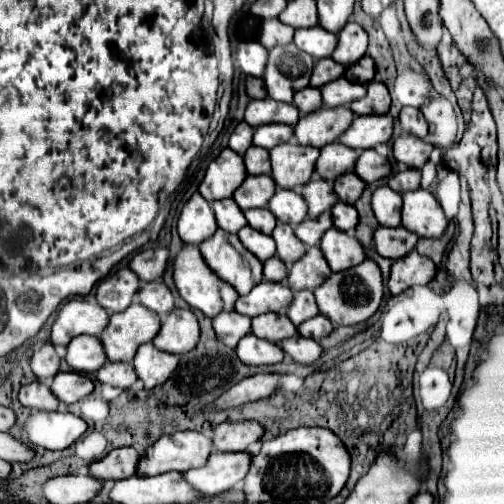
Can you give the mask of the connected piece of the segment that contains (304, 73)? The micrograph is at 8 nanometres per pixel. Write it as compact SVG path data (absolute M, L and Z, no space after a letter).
M295 44L269 50L269 62L263 74L269 98L293 104L293 94L309 86L313 64L313 58L295 48Z

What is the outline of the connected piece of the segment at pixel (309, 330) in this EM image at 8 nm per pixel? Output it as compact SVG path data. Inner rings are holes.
M319 314L319 316L307 320L307 322L303 322L303 324L299 326L299 334L301 334L301 336L313 338L313 340L317 340L317 342L319 342L321 338L329 336L333 330L335 330L335 326L333 326L331 320L327 320L327 316L323 316L323 314Z

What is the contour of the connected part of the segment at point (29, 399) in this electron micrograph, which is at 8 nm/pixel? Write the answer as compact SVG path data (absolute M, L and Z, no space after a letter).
M41 382L23 386L19 392L19 402L33 410L57 410L59 408L59 400L53 396L51 388Z

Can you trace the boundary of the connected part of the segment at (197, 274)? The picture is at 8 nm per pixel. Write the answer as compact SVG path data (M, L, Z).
M185 244L183 250L179 252L179 256L175 258L173 280L175 280L175 286L177 286L179 294L181 294L181 298L191 308L201 310L209 318L215 318L219 312L233 312L235 300L239 298L235 288L231 288L231 284L223 284L223 280L219 280L219 276L215 276L215 272L211 272L211 268L207 268L207 262L203 260L199 248L193 246L193 244L191 246Z

